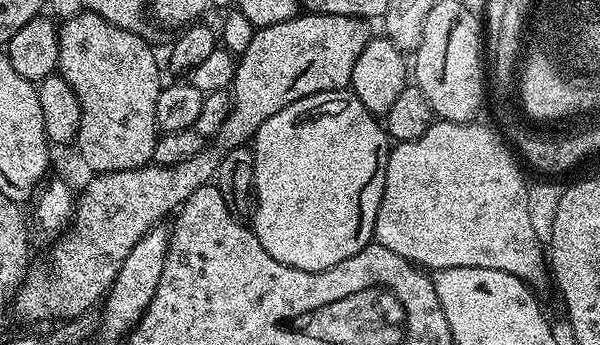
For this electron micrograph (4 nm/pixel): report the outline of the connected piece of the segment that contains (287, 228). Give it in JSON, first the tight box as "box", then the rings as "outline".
{"box":[252,90,392,272],"outline":[[[343,90],[341,92],[321,92],[312,94],[308,98],[300,98],[300,102],[292,102],[292,106],[284,106],[280,114],[272,114],[264,126],[255,134],[252,147],[254,150],[254,187],[252,189],[254,221],[252,227],[260,246],[276,258],[276,262],[284,262],[284,266],[292,266],[296,270],[308,270],[319,272],[328,270],[364,250],[366,245],[374,240],[374,227],[376,226],[376,214],[380,210],[380,198],[384,194],[384,178],[386,177],[386,163],[390,157],[392,141],[386,135],[385,127],[380,123],[379,117],[374,116],[360,102],[360,98],[354,96],[353,91]]]}

